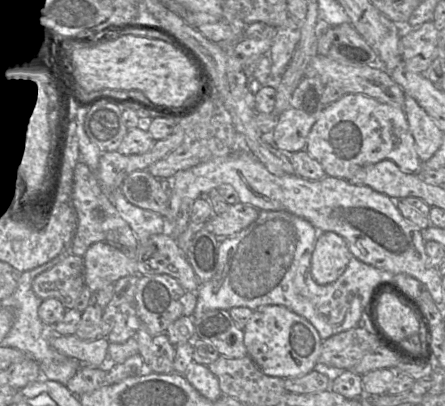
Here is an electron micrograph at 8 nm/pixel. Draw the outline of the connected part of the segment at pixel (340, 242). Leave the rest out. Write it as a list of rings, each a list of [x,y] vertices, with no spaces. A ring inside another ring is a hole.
[[[321,232],[311,256],[310,271],[319,285],[336,281],[345,271],[352,254],[346,241],[334,232]]]

